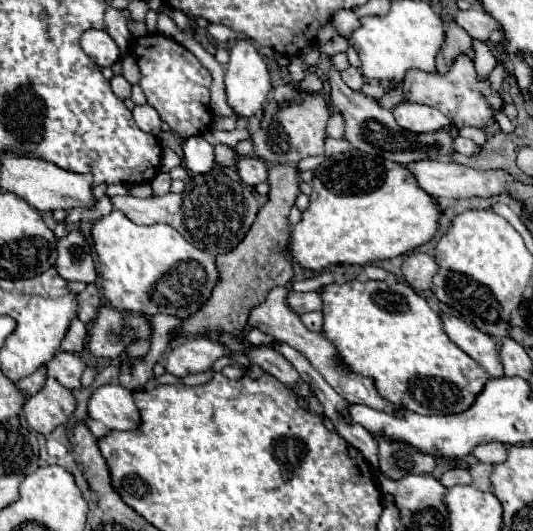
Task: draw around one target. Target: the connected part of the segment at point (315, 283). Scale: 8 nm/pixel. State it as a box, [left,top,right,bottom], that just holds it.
[292,272,333,292]

